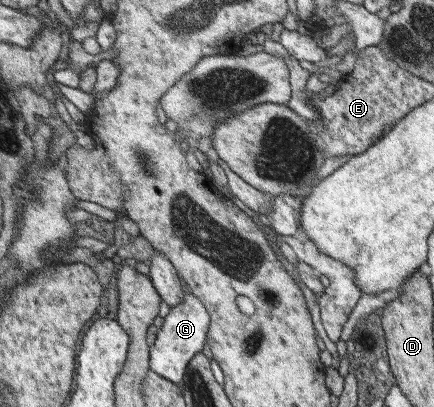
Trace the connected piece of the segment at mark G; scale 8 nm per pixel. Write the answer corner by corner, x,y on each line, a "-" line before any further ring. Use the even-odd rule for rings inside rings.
183,293
183,299
177,305
169,307
169,314
163,318
163,324
155,335
153,345
148,347
149,369
172,383
181,383
190,361
206,342
209,325
210,316
205,305
191,293

